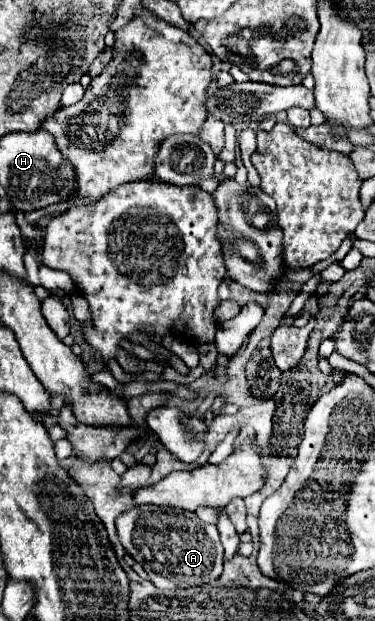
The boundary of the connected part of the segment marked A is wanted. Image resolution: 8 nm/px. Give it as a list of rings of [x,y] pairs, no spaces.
[[[133,505],[115,519],[115,529],[125,551],[143,565],[151,583],[161,591],[205,585],[223,571],[223,547],[215,525],[203,523],[195,513],[173,507]]]

